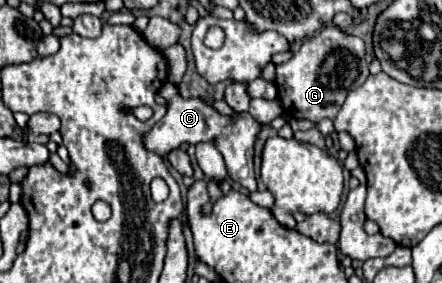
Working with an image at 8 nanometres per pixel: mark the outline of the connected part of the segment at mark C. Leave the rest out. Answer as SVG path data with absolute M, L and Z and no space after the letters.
M166 82L160 88L160 94L166 98L168 112L166 116L152 128L150 134L146 134L144 142L148 150L154 150L160 156L166 156L174 148L178 148L182 142L186 144L198 144L198 142L212 142L220 154L224 156L224 162L228 166L228 176L248 188L249 192L257 190L257 181L254 172L254 142L258 132L262 130L262 124L250 118L248 114L236 114L236 116L222 116L216 112L216 108L206 98L182 98L178 94L178 88L170 82Z

